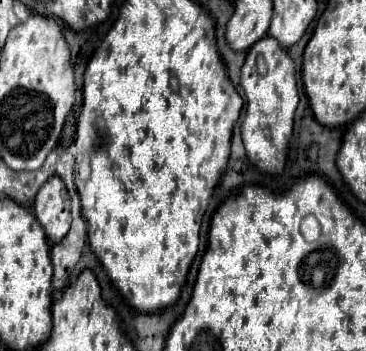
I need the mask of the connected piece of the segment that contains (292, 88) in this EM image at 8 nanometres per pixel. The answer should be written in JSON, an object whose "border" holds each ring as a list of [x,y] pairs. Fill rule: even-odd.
{"border":[[[270,35],[256,41],[242,65],[240,73],[240,87],[244,89],[246,97],[246,119],[242,123],[242,139],[246,145],[246,153],[250,161],[266,173],[280,173],[284,169],[286,151],[288,151],[288,139],[292,135],[292,123],[294,123],[294,111],[298,105],[298,89],[296,89],[296,67],[290,55],[282,45],[278,45],[276,39]],[[262,55],[268,73],[258,75],[256,69],[256,57]]]}

